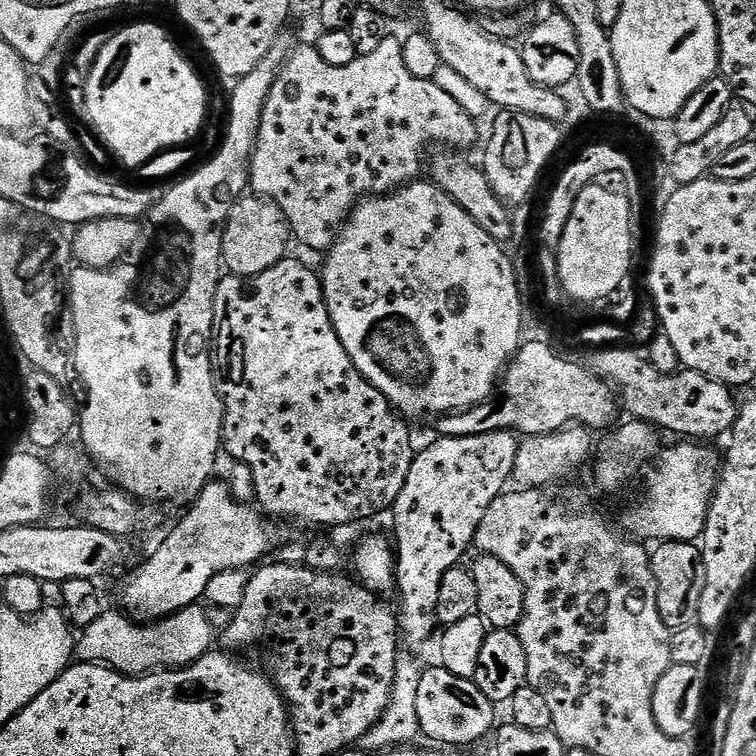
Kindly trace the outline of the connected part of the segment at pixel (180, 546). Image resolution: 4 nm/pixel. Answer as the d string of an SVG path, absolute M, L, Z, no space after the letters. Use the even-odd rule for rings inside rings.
M209 482L202 489L191 501L192 509L169 530L168 537L153 550L152 557L129 574L120 600L124 603L123 611L131 619L155 622L172 616L179 608L197 603L215 575L232 569L251 569L265 559L263 556L272 547L275 549L281 543L275 523L265 519L251 503L233 498L224 482L216 483Z

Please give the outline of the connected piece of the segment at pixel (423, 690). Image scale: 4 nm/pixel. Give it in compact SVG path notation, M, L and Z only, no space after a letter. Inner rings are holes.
M442 666L435 667L425 667L420 673L418 682L418 722L421 733L425 737L428 735L433 740L429 741L436 746L478 743L488 731L488 735L493 731L494 725L497 723L497 705L493 704L490 698L486 698L486 694L482 694L482 690L478 690L475 679L458 678L458 674L450 674L450 670L446 670Z

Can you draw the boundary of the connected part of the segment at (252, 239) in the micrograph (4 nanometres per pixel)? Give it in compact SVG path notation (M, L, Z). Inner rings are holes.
M248 194L233 204L228 221L224 223L220 259L223 267L233 276L262 274L262 270L270 270L270 266L289 255L288 240L290 241L288 217L280 205L263 196Z

